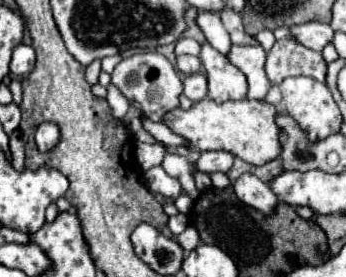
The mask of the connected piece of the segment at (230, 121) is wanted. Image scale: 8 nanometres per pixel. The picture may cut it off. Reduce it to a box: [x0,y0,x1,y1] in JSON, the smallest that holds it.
[163,98,283,166]

